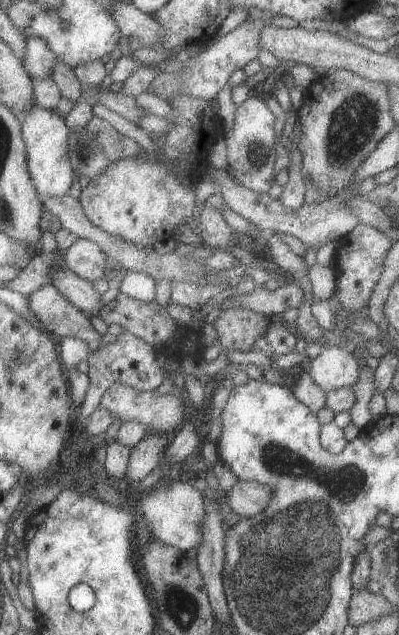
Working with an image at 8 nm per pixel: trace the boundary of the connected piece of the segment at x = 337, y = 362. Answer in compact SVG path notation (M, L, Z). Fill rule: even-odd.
M326 345L318 357L306 362L315 384L328 393L359 382L360 360L342 347Z

